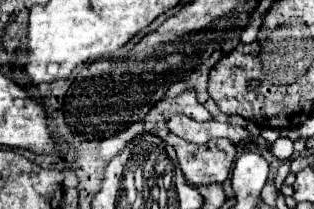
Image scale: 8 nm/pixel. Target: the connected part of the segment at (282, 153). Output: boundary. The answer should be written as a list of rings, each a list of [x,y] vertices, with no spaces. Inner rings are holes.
[[[279,137],[271,146],[271,151],[280,160],[287,160],[293,154],[293,142],[289,138]]]

